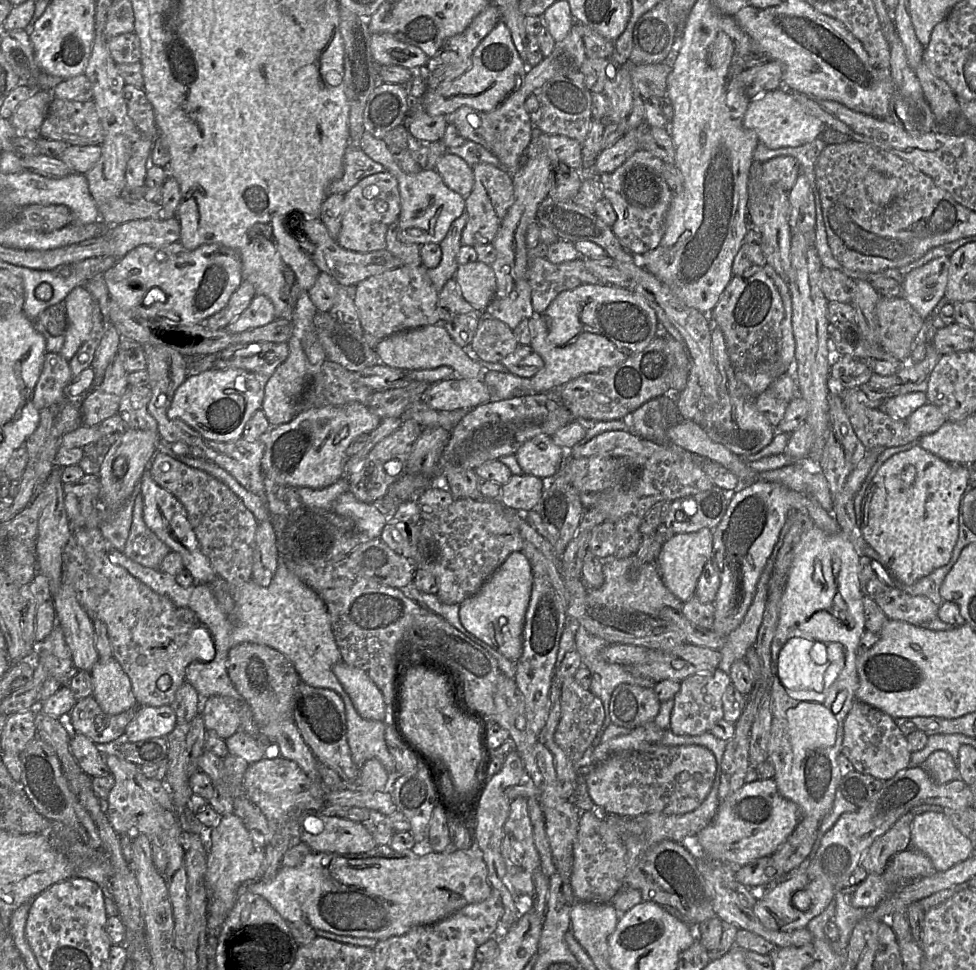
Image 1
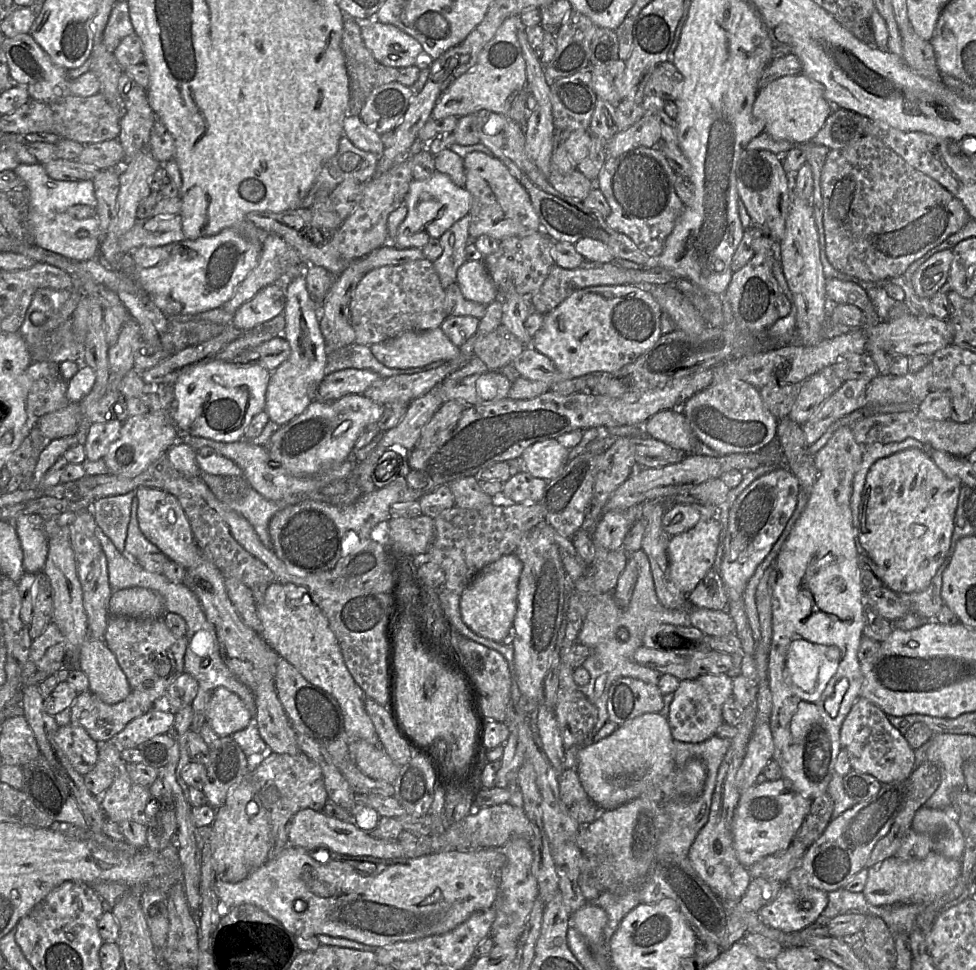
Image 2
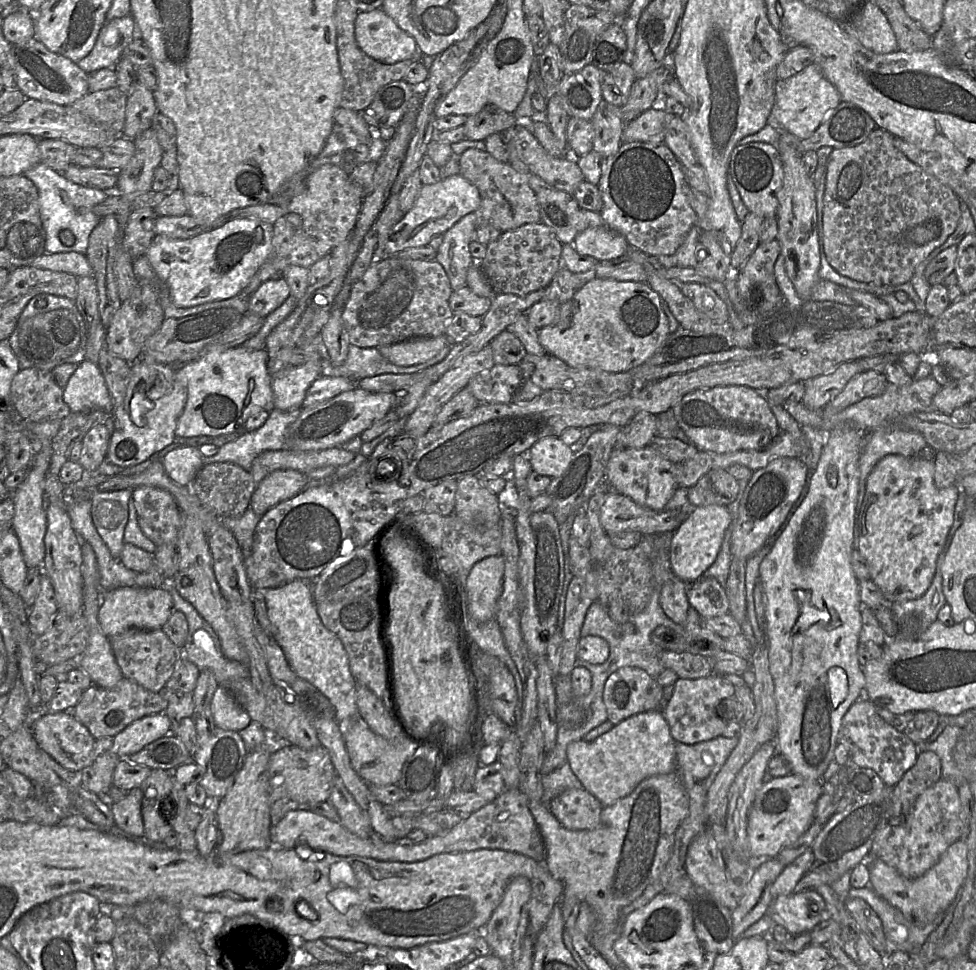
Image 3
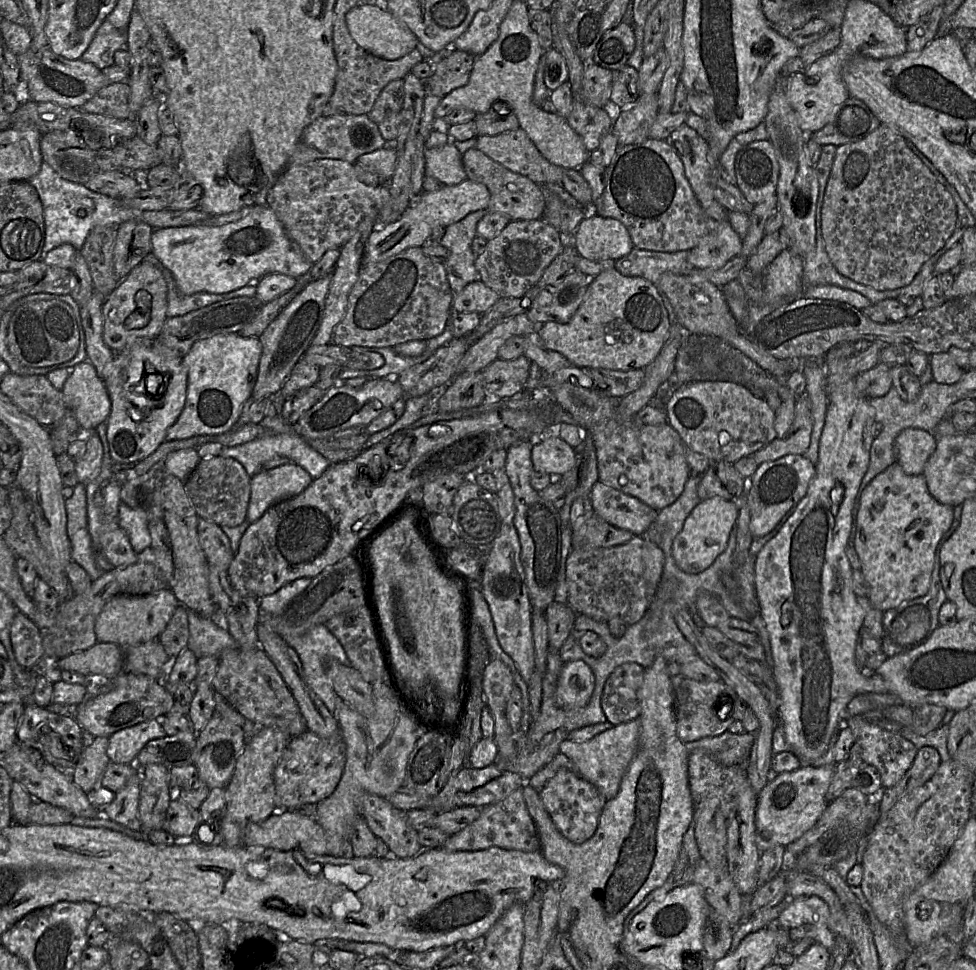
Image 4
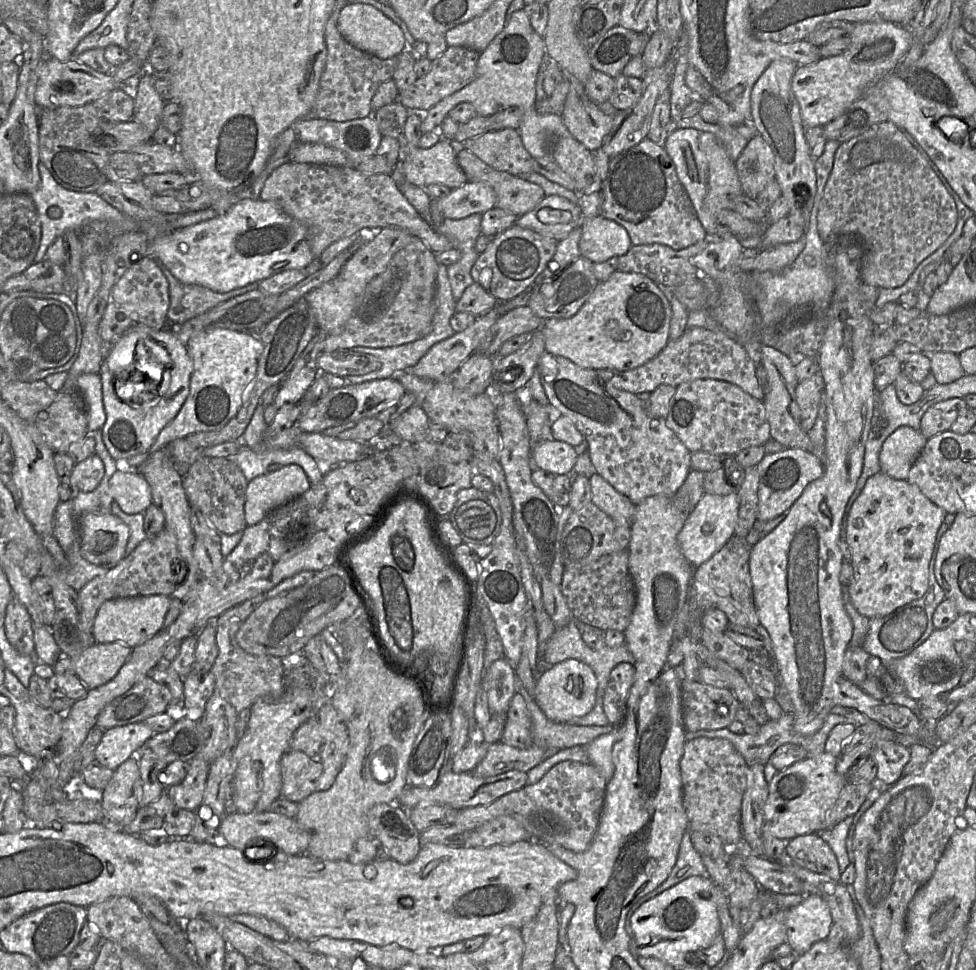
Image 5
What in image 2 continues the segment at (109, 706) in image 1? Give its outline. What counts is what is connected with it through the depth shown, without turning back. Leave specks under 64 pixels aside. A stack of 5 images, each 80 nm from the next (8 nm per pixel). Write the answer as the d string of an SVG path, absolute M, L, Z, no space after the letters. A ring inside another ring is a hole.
M89 635L77 653L76 666L89 678L90 690L107 704L125 700L132 688L106 642Z

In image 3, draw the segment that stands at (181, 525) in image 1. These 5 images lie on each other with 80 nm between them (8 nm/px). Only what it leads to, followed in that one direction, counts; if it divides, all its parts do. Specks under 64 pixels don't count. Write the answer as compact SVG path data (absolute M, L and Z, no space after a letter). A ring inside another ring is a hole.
M152 486L133 489L137 520L142 532L156 546L175 545L181 525L181 511L172 494Z

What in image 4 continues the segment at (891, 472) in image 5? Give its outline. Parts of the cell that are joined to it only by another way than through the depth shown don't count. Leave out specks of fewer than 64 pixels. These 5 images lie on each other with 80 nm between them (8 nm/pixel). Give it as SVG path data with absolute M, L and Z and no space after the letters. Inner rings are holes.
M906 428L895 440L896 462L908 475L922 474L935 448L936 438L931 432L918 428Z

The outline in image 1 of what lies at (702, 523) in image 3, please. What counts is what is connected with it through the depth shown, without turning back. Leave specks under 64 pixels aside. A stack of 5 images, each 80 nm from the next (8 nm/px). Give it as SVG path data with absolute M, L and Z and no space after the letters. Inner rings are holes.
M703 528L693 533L678 533L663 544L657 559L657 567L666 588L681 601L694 596L696 586L706 563L713 556L713 530Z

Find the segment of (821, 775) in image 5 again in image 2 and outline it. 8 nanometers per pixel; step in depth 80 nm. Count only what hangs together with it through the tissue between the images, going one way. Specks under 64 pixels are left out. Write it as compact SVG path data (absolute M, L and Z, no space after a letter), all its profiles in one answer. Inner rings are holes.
M783 778L766 780L741 791L732 819L733 846L739 862L749 867L760 859L786 849L795 838L812 799L790 787Z

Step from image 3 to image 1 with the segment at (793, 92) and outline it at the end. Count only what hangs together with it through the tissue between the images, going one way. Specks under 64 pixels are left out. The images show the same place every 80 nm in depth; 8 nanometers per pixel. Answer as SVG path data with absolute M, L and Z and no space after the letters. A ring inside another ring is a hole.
M780 87L756 99L752 99L746 110L744 126L756 132L759 142L770 149L797 147L818 138L826 125L818 118L806 113L791 91Z

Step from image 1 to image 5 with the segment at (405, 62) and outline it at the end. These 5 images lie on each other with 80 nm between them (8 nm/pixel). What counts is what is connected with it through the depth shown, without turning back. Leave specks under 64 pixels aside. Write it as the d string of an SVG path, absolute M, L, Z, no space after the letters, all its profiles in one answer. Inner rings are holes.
M348 3L339 14L337 27L343 38L351 45L382 59L397 56L408 46L401 28L369 4Z

